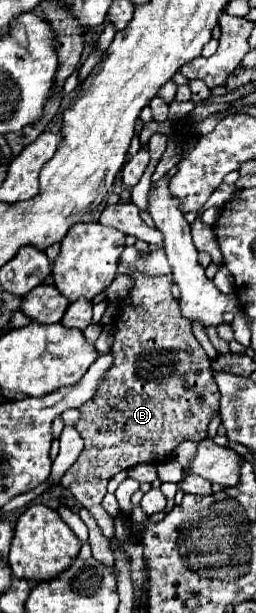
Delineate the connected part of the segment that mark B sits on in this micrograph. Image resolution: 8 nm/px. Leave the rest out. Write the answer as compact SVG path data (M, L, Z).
M131 271L129 277L135 277L135 285L133 285L133 289L129 291L125 303L119 305L119 315L117 315L117 319L115 319L115 335L113 335L113 345L111 345L113 367L109 369L109 375L105 375L105 379L101 379L101 387L97 389L97 395L93 395L93 399L89 399L89 403L83 403L83 405L79 407L81 419L77 421L77 431L81 433L81 437L83 437L83 441L85 441L85 449L81 451L79 459L75 461L75 465L73 465L73 467L65 473L65 477L61 479L61 485L63 485L67 491L71 491L73 497L75 497L85 509L89 509L89 511L93 513L93 517L97 519L97 523L99 523L99 527L101 527L101 533L103 533L107 539L111 539L113 533L115 533L115 529L113 529L115 519L101 507L101 501L103 501L103 497L105 497L109 479L111 479L113 475L125 471L125 469L131 469L131 467L137 465L137 463L163 463L163 461L167 461L167 459L171 457L173 449L175 449L179 443L183 443L183 441L195 441L195 443L197 443L197 441L203 441L203 439L207 437L209 421L211 421L211 417L215 415L215 411L219 409L219 391L217 391L217 383L213 383L213 371L211 371L211 365L209 365L209 357L205 355L205 351L203 351L203 347L199 345L199 341L193 337L189 319L185 319L185 317L181 315L181 309L177 307L177 301L175 301L173 295L171 295L171 277L165 277L165 275L161 275L161 277L149 277L149 275L141 275L139 271Z

